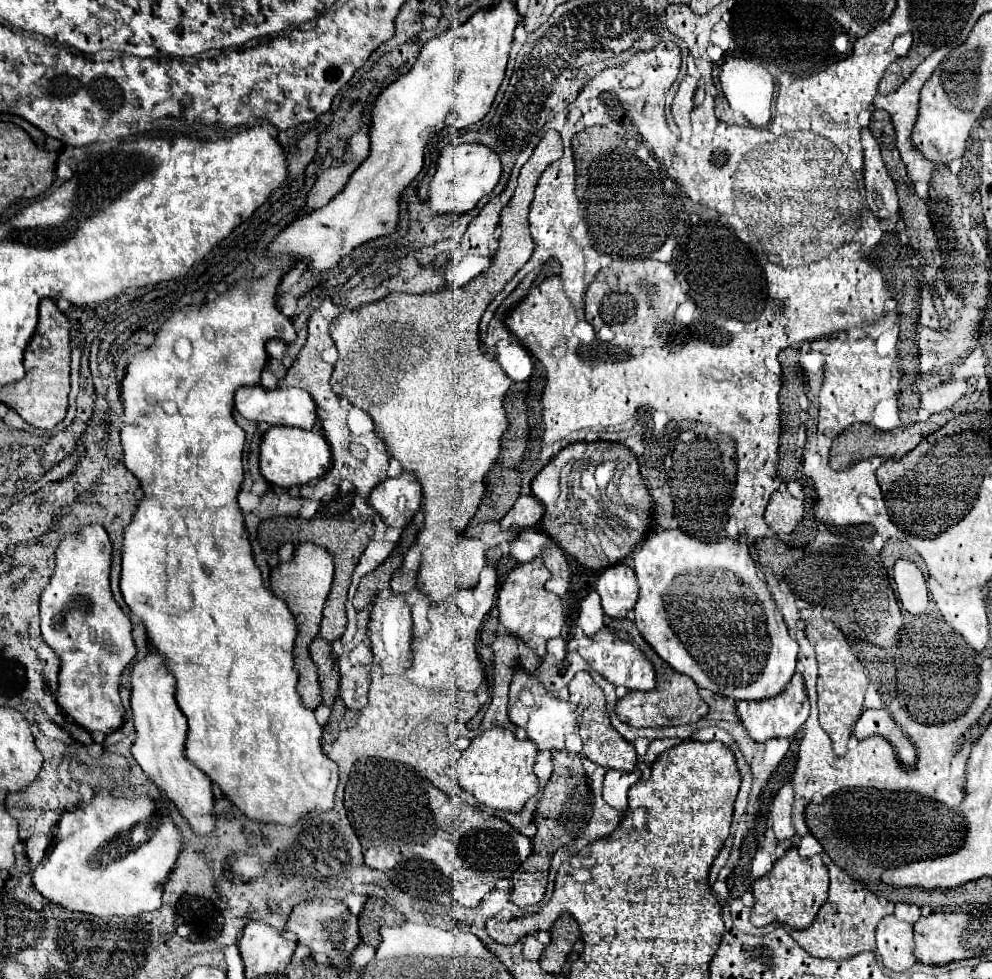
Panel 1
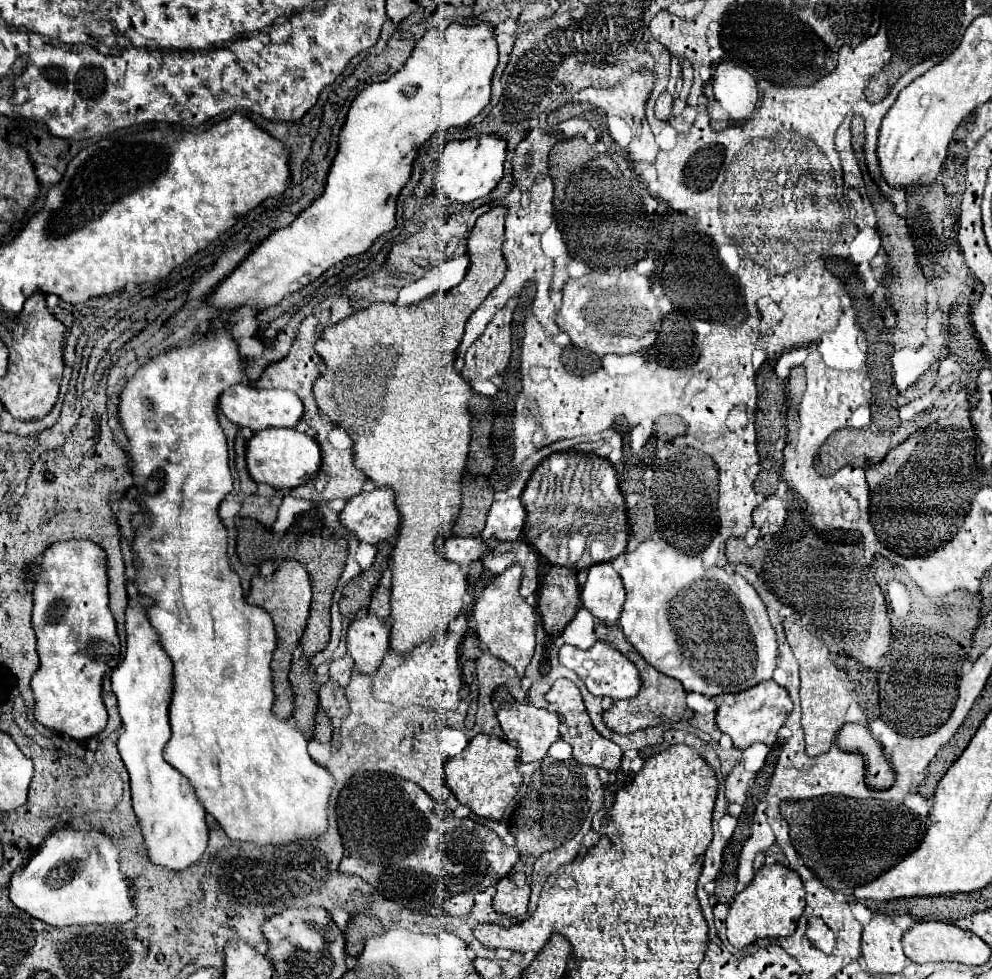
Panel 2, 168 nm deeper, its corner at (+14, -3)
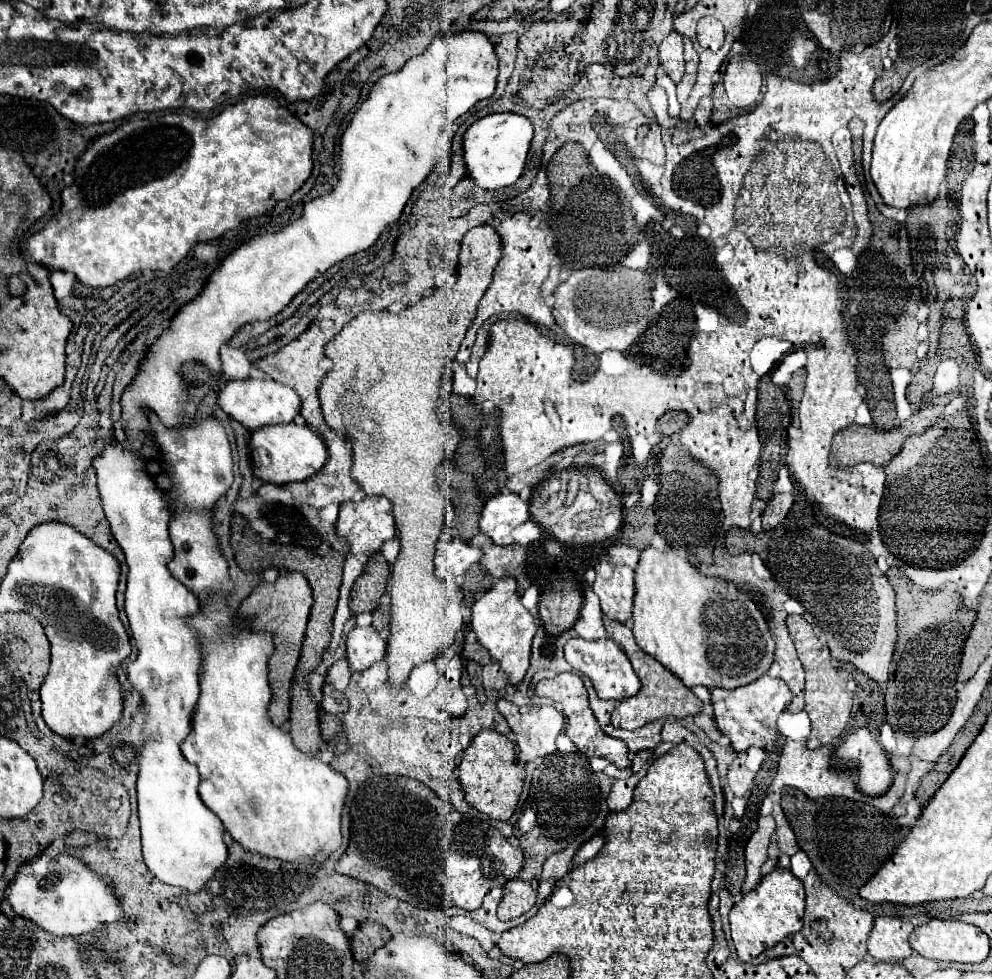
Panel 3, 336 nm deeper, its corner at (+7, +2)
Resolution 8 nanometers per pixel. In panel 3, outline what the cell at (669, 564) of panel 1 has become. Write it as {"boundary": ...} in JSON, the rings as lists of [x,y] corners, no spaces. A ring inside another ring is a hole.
{"boundary":[[[652,547],[642,551],[640,565],[636,569],[632,619],[638,647],[668,667],[686,687],[704,685],[708,689],[736,689],[762,677],[774,661],[774,637],[768,631],[768,621],[756,607],[756,601],[732,583],[702,575],[686,557],[676,553],[660,553]]]}

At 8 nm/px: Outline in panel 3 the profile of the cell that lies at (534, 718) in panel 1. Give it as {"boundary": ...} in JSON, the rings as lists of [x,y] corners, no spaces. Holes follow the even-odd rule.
{"boundary":[[[500,699],[498,711],[504,715],[516,735],[520,763],[556,753],[556,737],[564,729],[564,715],[556,707],[516,707],[514,703]]]}

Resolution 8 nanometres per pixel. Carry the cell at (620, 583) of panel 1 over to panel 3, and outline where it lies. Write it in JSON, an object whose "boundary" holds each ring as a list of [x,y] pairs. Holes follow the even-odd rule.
{"boundary":[[[614,565],[608,579],[598,577],[592,585],[594,593],[600,597],[600,605],[606,617],[620,623],[632,619],[634,603],[634,571],[626,565]]]}

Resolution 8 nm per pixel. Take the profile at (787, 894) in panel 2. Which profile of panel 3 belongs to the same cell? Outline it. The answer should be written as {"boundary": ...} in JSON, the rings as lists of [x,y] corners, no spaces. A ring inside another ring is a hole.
{"boundary":[[[776,867],[772,873],[768,873],[762,879],[762,883],[756,887],[756,891],[744,895],[742,901],[736,903],[730,911],[732,941],[740,961],[748,963],[754,957],[758,957],[762,951],[774,947],[778,941],[798,933],[802,929],[804,903],[806,903],[804,885],[798,877],[792,875],[790,869]]]}

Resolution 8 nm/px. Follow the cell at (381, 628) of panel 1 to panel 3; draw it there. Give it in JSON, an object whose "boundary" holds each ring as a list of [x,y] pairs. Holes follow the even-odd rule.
{"boundary":[[[354,627],[346,641],[346,659],[352,671],[364,671],[386,655],[386,641],[374,627]]]}

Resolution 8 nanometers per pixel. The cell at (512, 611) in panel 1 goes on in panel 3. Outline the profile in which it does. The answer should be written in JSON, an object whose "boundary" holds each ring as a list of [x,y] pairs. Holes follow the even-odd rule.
{"boundary":[[[502,577],[488,593],[484,593],[472,605],[472,619],[470,627],[474,629],[478,643],[488,649],[488,653],[498,661],[502,671],[506,673],[508,681],[518,685],[530,665],[530,645],[536,633],[534,617],[522,607],[520,597],[516,593],[514,577]]]}

